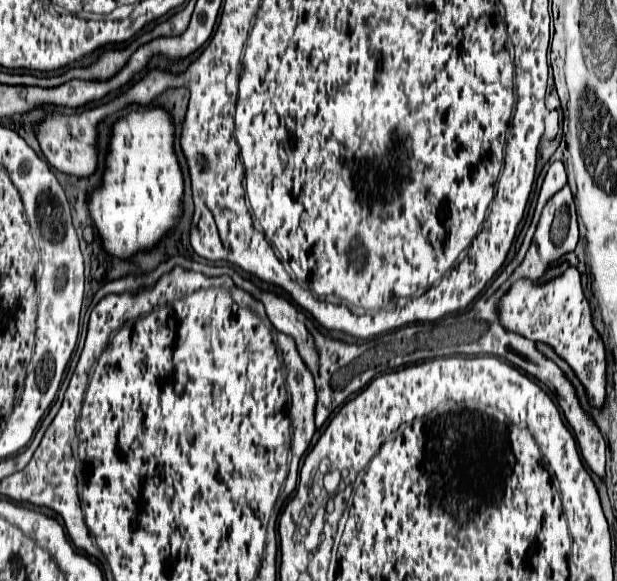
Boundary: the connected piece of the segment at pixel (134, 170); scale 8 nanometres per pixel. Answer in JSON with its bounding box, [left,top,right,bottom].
[88,108,184,258]

